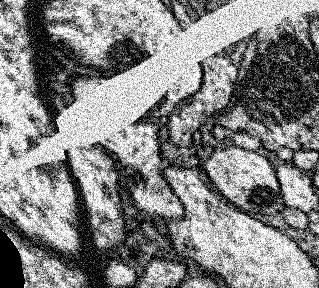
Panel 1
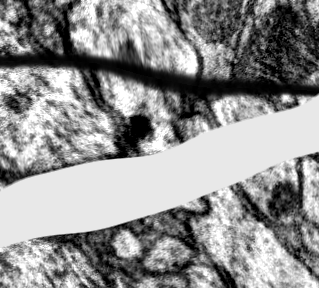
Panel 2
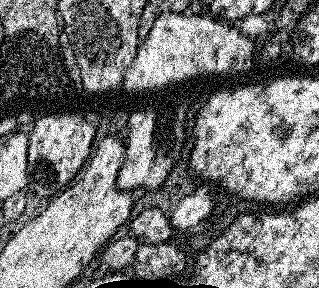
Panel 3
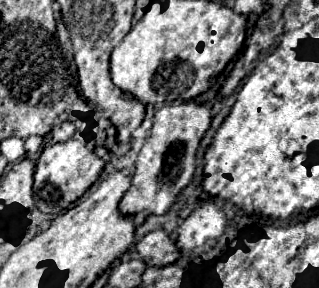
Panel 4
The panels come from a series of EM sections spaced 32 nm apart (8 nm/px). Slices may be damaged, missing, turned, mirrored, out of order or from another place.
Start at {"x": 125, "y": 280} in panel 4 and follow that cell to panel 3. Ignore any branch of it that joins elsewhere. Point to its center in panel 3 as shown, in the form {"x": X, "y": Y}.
{"x": 117, "y": 256}

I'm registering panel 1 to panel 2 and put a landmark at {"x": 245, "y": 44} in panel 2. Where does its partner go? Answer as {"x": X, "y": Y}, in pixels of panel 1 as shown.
{"x": 248, "y": 65}

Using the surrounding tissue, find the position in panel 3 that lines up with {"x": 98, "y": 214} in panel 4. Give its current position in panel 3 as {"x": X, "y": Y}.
{"x": 93, "y": 195}

